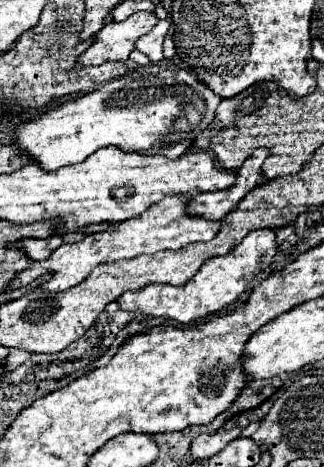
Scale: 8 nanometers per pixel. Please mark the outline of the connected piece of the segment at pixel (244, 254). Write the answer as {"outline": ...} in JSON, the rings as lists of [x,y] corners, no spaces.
{"outline":[[[255,230],[249,232],[229,254],[209,258],[201,270],[185,284],[185,286],[171,286],[171,284],[149,284],[141,290],[125,292],[119,296],[121,310],[143,312],[151,316],[171,318],[179,324],[189,324],[193,320],[205,318],[209,314],[219,312],[225,306],[231,306],[247,288],[249,280],[267,268],[277,252],[277,238],[273,230]]]}

